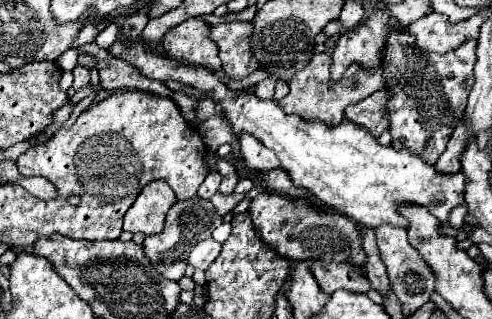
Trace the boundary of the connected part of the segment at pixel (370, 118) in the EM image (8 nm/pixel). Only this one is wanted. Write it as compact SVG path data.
M378 90L368 98L346 108L344 116L378 138L384 130L388 130L388 124L390 124L388 112L386 112L386 98L390 98L390 94L386 90Z

